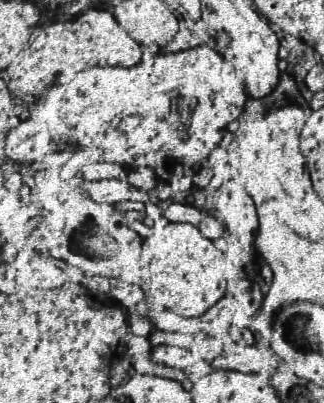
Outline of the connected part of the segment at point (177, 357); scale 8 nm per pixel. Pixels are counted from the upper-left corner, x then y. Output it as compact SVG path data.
M157 346L151 350L151 356L155 362L169 364L173 368L185 370L189 366L189 350L177 348L177 346Z

